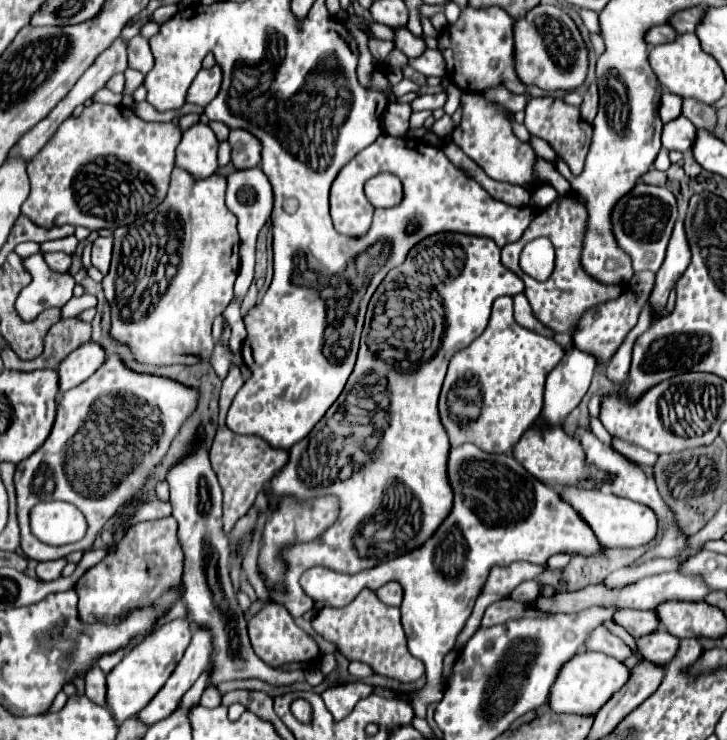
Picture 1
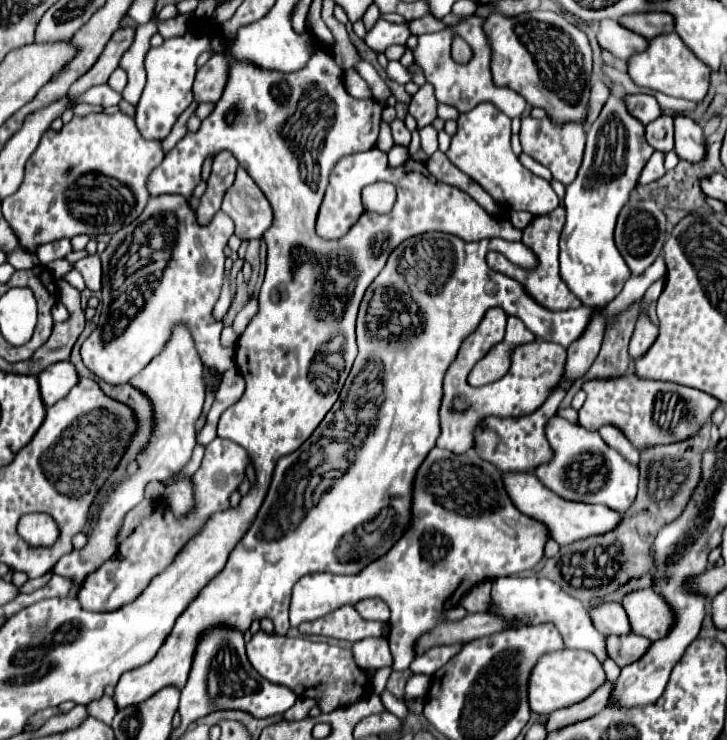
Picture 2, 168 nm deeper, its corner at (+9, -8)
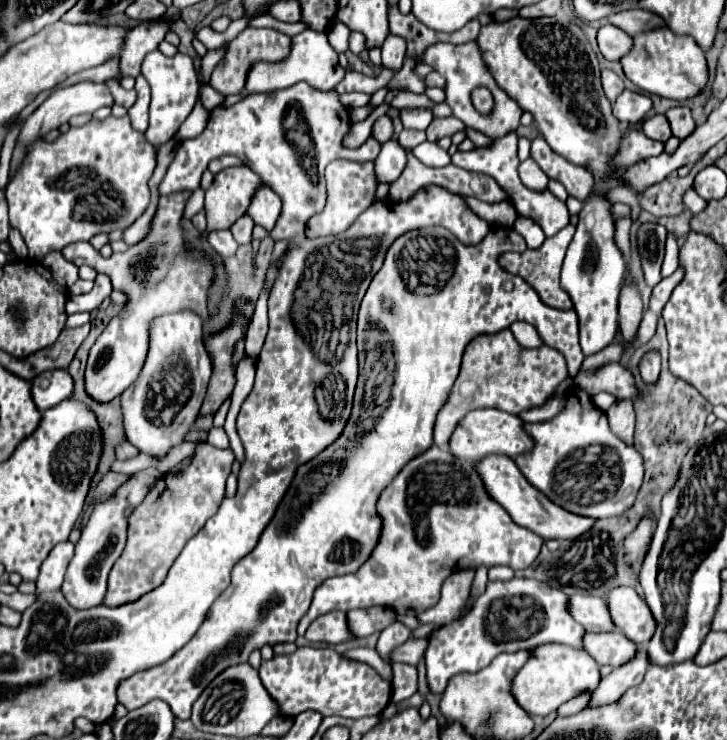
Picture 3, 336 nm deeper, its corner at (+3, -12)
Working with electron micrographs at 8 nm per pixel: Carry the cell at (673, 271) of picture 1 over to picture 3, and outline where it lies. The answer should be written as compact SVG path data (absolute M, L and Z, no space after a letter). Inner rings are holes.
M650 350L640 360L640 376L642 376L644 382L656 382L658 380L658 372L660 372L660 352L658 350Z

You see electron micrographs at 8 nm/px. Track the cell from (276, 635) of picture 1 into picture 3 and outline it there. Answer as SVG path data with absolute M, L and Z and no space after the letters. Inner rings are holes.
M302 646L292 654L274 654L260 664L260 680L282 708L282 716L294 718L304 710L316 710L322 716L364 718L380 714L390 702L390 684L380 674L358 660L350 660L332 648Z

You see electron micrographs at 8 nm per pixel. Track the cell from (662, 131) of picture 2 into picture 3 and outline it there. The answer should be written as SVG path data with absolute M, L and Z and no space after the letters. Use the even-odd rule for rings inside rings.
M654 114L650 118L644 120L644 134L652 140L658 140L658 142L666 142L670 136L672 136L672 130L670 130L670 124L666 120L666 116L662 114Z

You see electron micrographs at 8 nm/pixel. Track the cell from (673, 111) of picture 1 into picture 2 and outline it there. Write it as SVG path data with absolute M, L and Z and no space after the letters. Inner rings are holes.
M632 94L632 96L622 96L622 100L626 102L626 108L636 116L636 120L640 120L642 124L648 124L652 118L658 118L660 106L656 102L654 96L648 94Z

